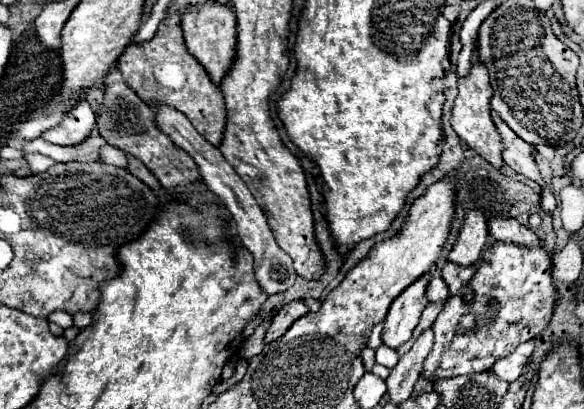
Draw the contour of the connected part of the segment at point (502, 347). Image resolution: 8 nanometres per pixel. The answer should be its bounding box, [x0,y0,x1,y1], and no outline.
[422,241,560,379]

